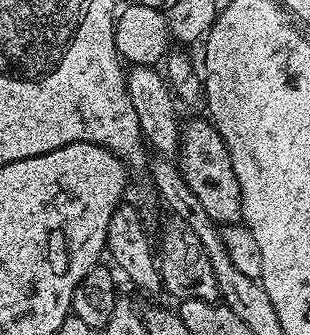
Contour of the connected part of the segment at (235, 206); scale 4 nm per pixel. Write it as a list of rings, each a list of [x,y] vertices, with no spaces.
[[[198,119],[183,126],[179,144],[178,165],[185,176],[185,182],[203,204],[208,217],[219,226],[239,224],[242,218],[243,199],[240,195],[239,180],[233,170],[227,145],[219,131],[209,120]]]

